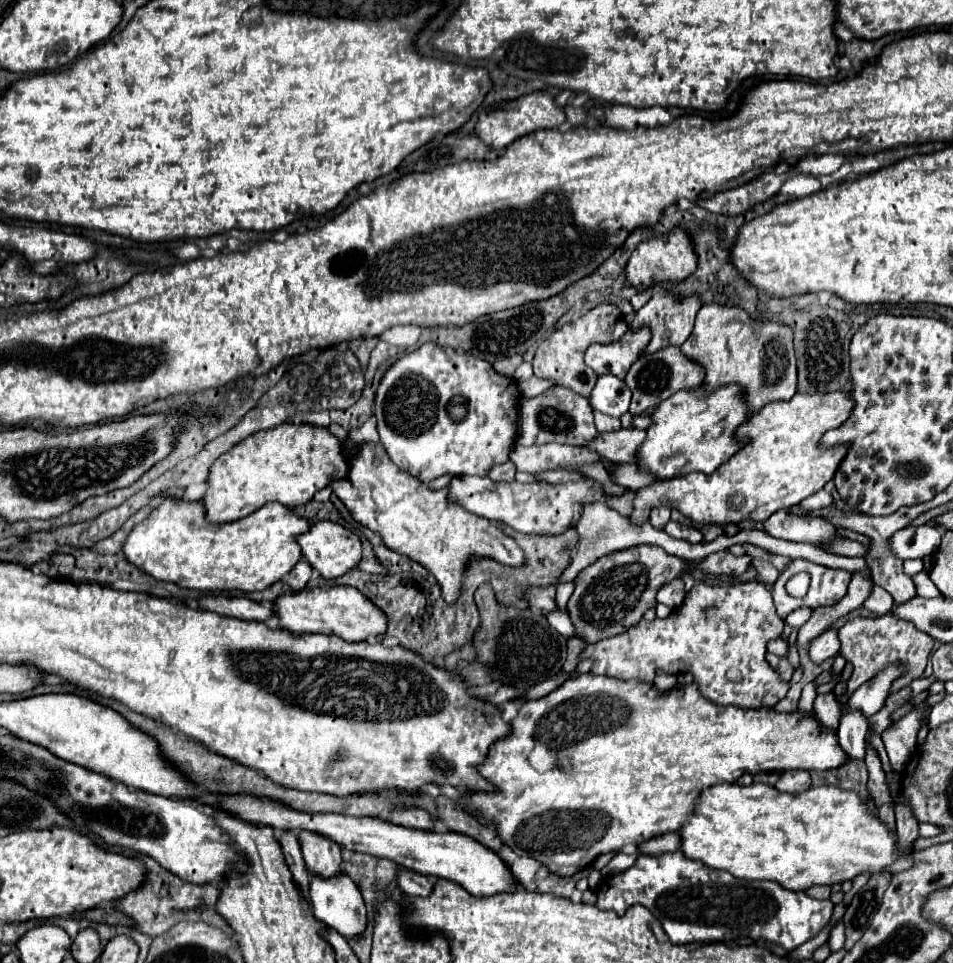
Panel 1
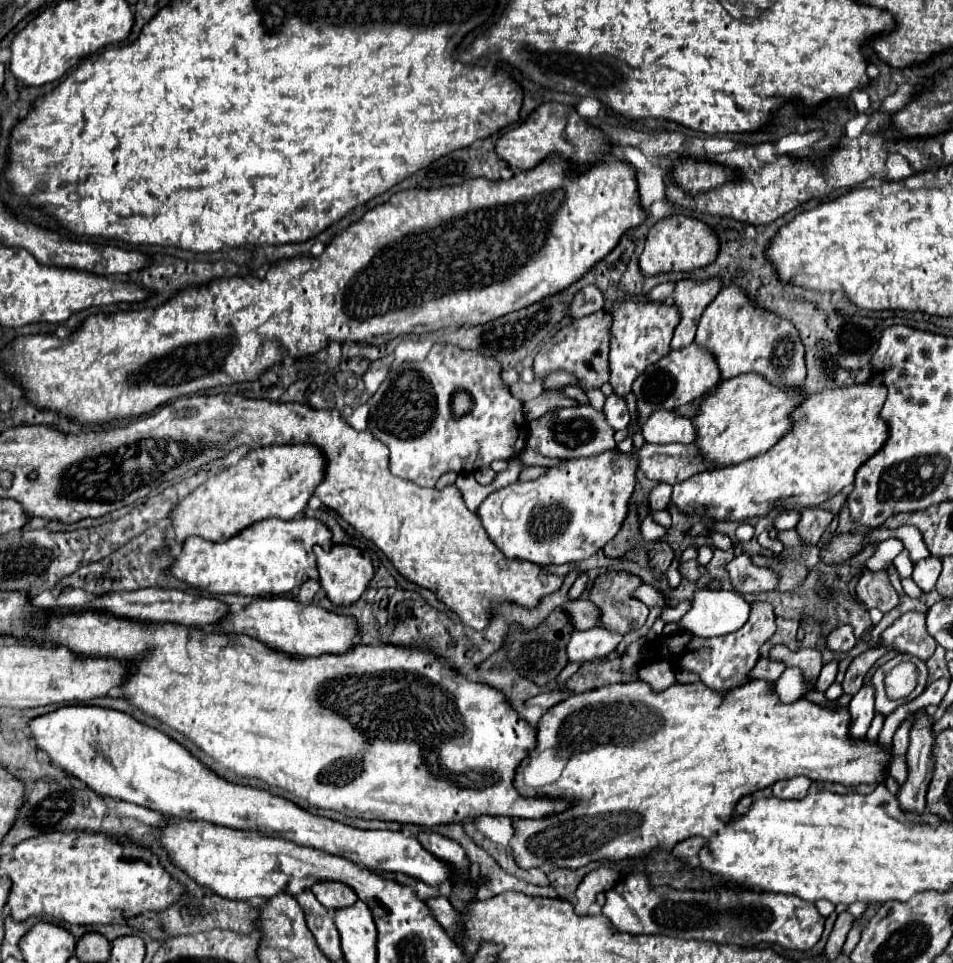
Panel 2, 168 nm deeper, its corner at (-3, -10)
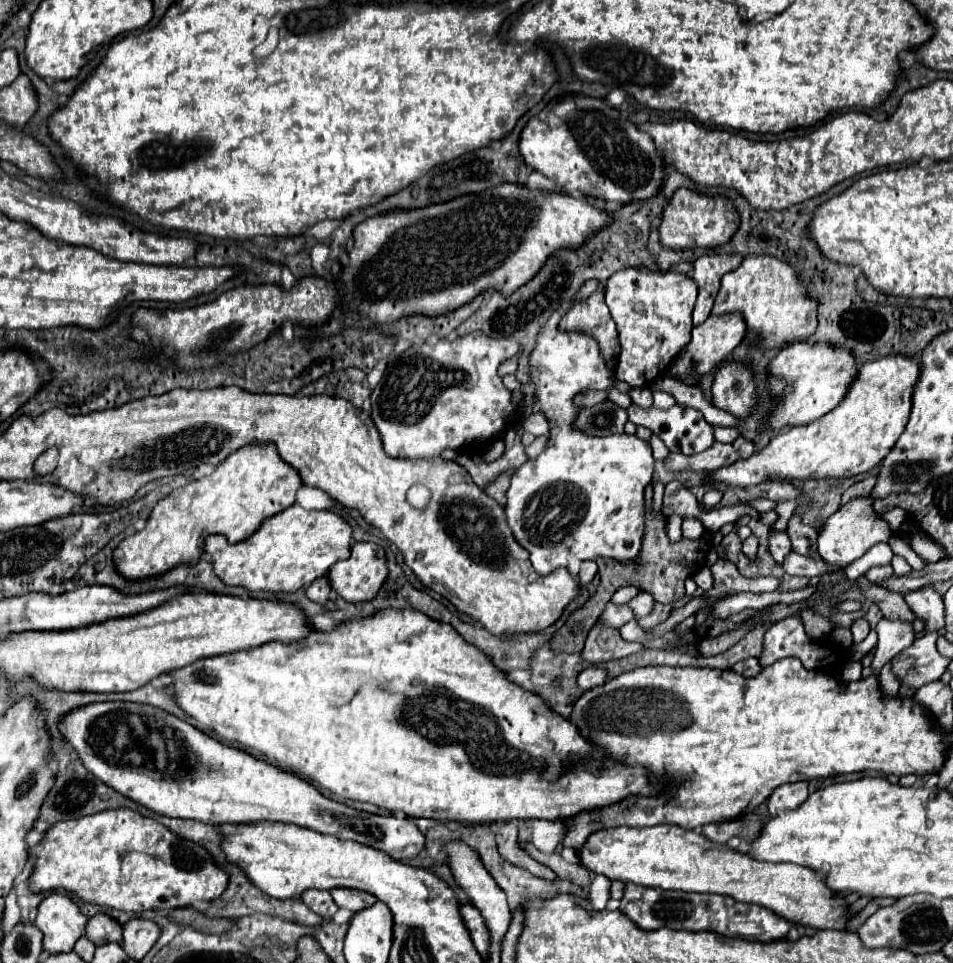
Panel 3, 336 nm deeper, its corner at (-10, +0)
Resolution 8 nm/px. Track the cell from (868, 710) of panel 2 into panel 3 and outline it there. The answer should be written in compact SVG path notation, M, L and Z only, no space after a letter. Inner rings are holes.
M882 618L876 624L876 632L878 632L878 646L870 668L878 676L884 664L888 664L898 652L902 652L914 642L914 630L912 630L912 624Z

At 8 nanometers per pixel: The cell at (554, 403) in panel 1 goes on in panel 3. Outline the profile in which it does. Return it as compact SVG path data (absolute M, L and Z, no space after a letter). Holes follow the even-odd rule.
M604 400L592 408L580 408L572 426L590 436L610 436L624 432L626 422L626 410L612 404L610 400Z

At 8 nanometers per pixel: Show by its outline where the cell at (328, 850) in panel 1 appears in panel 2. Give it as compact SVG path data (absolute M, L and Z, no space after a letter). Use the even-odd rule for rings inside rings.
M317 882L311 888L311 892L331 912L335 912L339 908L347 908L357 902L357 894L341 882Z

